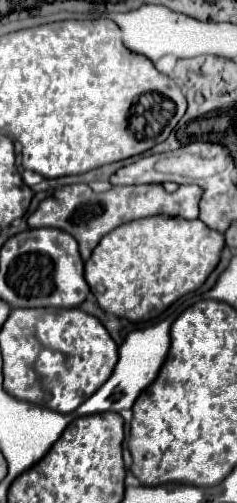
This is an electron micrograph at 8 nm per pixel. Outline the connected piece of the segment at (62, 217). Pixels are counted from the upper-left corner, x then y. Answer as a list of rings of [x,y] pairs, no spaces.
[[[77,183],[59,189],[57,195],[51,195],[41,201],[37,211],[29,215],[27,223],[31,229],[37,227],[55,227],[73,235],[79,243],[79,253],[83,261],[89,259],[95,245],[103,235],[113,231],[117,225],[129,223],[133,219],[151,217],[151,215],[179,215],[183,219],[195,219],[199,215],[199,201],[203,189],[199,185],[179,185],[175,193],[167,193],[161,185],[129,185],[129,187],[111,187],[105,193],[91,191],[89,185]]]

